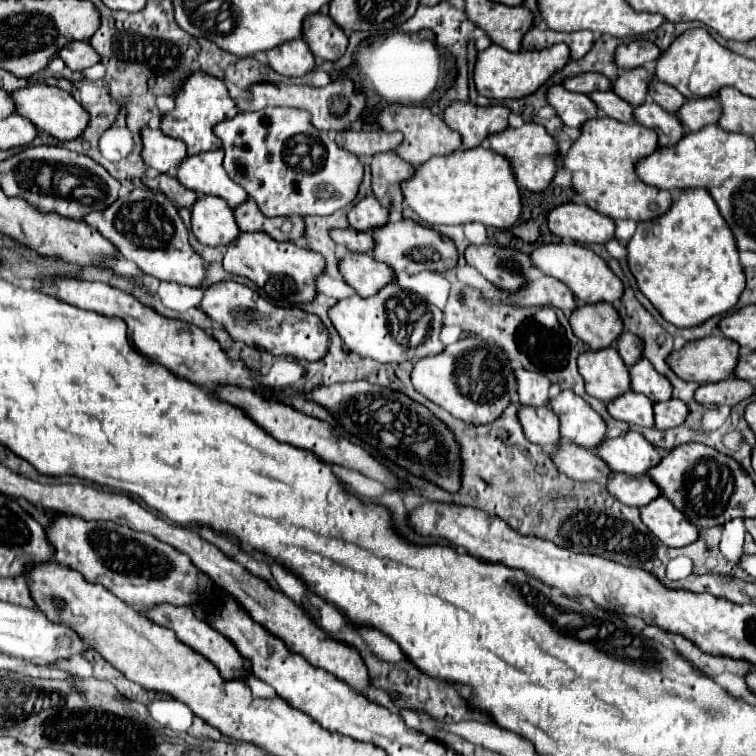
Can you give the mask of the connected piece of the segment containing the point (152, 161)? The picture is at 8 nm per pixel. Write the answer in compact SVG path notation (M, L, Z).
M144 127L140 129L140 137L142 137L140 157L146 163L146 167L152 167L160 173L174 173L178 161L186 157L184 141L172 139L158 129Z

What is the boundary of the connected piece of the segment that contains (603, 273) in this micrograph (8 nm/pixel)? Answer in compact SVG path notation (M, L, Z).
M542 243L530 253L530 259L542 273L560 279L580 303L616 303L618 297L622 297L622 281L610 271L606 261L578 243Z

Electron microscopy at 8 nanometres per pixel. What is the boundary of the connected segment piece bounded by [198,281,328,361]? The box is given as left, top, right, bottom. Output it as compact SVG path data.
M218 281L204 289L204 297L198 305L212 321L220 323L234 341L260 347L272 355L290 355L304 361L318 361L326 355L328 349L328 331L324 323L298 307L284 309L268 303L248 285L236 281Z

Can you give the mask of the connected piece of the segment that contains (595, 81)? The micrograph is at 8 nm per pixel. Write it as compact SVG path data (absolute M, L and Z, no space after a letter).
M580 73L574 77L566 77L562 81L562 85L568 91L576 91L576 93L592 93L592 91L610 91L610 79L604 77L602 73Z

